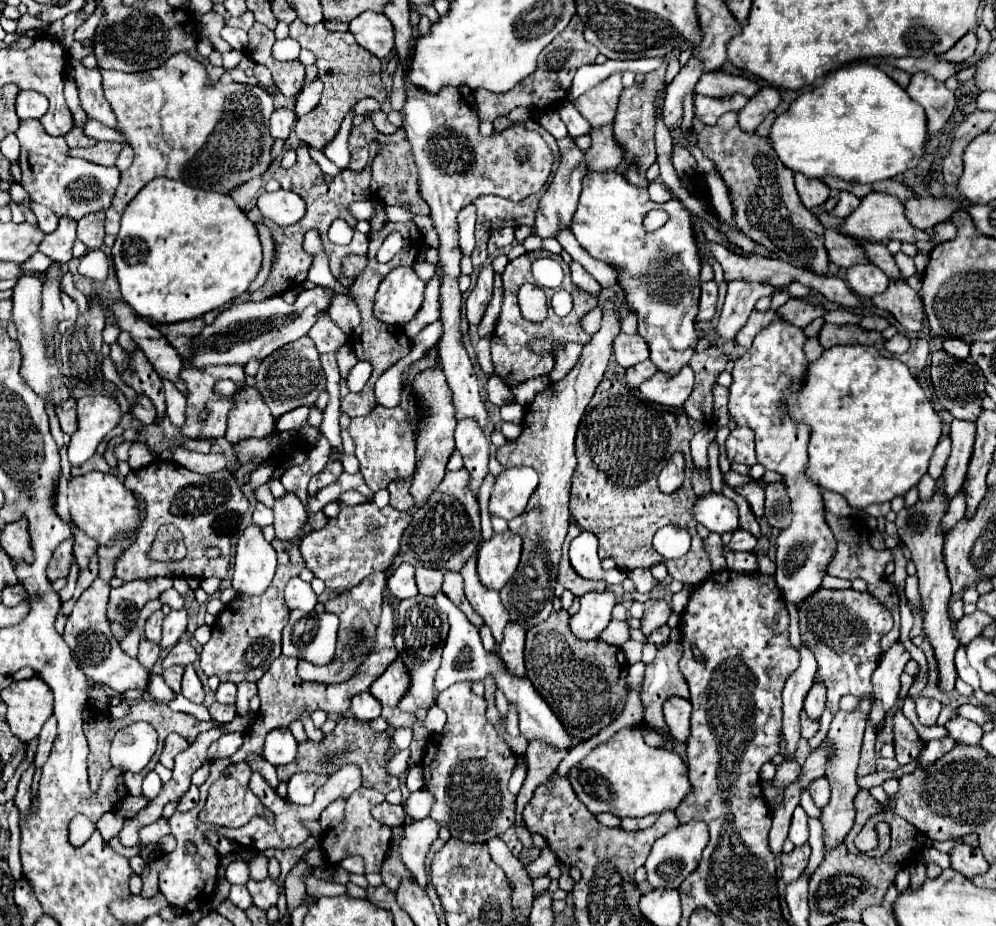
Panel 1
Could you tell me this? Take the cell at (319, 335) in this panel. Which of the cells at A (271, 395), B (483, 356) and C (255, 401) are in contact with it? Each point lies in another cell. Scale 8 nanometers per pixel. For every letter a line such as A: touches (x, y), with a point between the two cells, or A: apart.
A: touches (314, 343)
B: apart
C: apart

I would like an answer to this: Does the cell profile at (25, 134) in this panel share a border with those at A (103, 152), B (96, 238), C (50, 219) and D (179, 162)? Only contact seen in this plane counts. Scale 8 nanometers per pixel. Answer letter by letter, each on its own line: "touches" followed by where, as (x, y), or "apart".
A: touches (88, 160)
B: touches (91, 212)
C: touches (46, 208)
D: touches (115, 190)

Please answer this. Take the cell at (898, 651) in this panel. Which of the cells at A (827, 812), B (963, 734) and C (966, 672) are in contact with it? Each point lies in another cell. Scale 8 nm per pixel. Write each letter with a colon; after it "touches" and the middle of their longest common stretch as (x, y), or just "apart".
A: touches (870, 707)
B: apart
C: apart

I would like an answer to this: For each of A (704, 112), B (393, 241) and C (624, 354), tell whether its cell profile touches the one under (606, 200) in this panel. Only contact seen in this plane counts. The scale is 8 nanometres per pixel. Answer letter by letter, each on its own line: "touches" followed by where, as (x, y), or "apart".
A: apart
B: apart
C: touches (646, 342)

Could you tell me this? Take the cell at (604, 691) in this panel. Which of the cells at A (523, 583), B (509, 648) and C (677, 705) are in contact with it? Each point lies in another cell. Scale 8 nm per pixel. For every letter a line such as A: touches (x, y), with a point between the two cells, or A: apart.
A: touches (540, 622)
B: touches (523, 653)
C: apart

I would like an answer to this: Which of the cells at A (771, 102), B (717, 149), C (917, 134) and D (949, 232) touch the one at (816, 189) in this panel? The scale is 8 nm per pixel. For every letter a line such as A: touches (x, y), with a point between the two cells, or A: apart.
A: apart
B: touches (798, 196)
C: touches (807, 177)
D: apart

